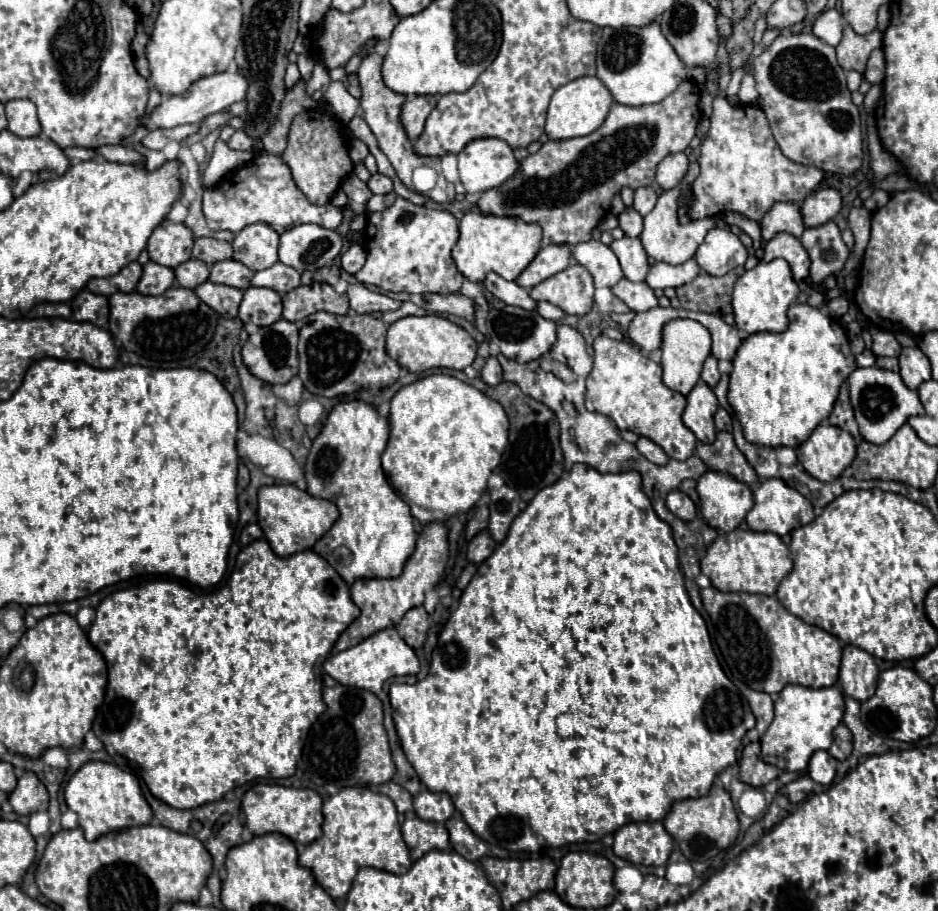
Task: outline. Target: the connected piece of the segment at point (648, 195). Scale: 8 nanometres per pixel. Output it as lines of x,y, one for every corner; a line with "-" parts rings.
642,186
638,190
634,190
634,208
646,216
658,202
658,194
654,192
652,186

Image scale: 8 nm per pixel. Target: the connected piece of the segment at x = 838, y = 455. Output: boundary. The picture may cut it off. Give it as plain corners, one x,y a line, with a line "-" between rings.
820,424
810,438
798,446
798,462
804,470
822,480
836,480
856,456
856,440
842,428

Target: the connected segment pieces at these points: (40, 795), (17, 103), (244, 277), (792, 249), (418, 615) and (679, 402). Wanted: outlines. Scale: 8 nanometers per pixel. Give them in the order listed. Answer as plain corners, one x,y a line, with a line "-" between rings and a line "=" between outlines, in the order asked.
26,770
20,778
18,784
14,788
14,792
10,794
8,802
12,804
12,808
18,814
32,814
36,810
44,810
48,806
48,792
46,786
36,778
34,772
=
26,98
6,102
6,118
8,118
8,130
20,138
32,138
40,134
40,122
34,102
=
222,260
210,268
210,280
212,282
242,288
242,290
246,290
250,286
252,276
254,276
254,272
238,260
=
776,234
764,246
764,262
770,262
774,258
784,258
790,264
792,274
798,282
810,276
810,256
806,254
802,242
792,234
=
422,606
418,608
412,608
404,614
404,618
400,620
400,624
396,626
398,634
404,638
404,642
410,646
410,648
420,648
426,640
426,632
430,628
430,618
426,614
426,610
=
598,336
594,340
594,366
586,380
586,408
614,420
618,430
632,430
638,436
650,438
674,460
686,460
694,454
696,436
682,422
686,398
662,382
662,368
642,350
626,340

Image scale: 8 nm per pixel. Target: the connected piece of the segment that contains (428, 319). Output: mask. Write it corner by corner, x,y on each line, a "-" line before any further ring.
426,314
426,316
406,316
390,324
386,336
386,350
394,360
400,362
400,366
408,368
410,372
424,372
430,368
464,370
474,362
478,344
462,326
442,316

